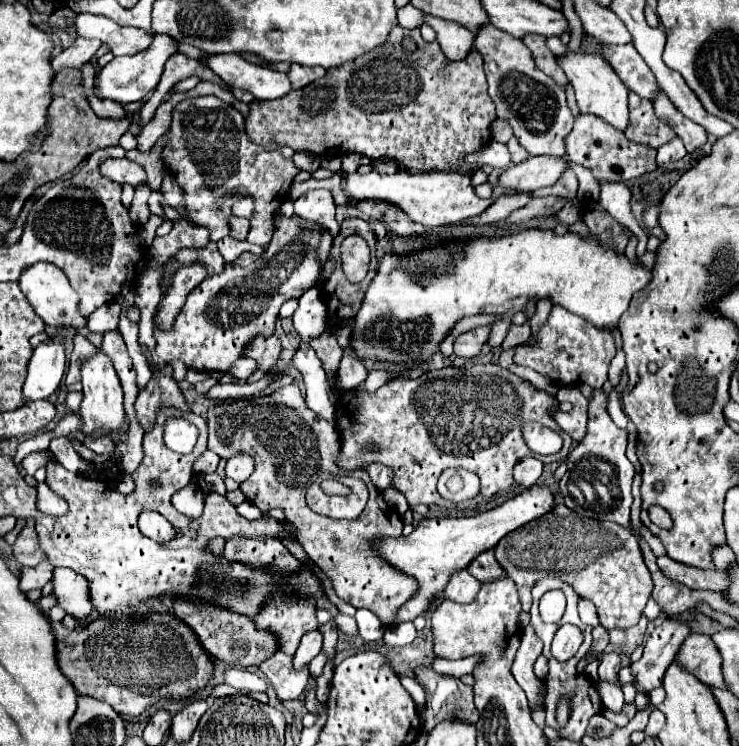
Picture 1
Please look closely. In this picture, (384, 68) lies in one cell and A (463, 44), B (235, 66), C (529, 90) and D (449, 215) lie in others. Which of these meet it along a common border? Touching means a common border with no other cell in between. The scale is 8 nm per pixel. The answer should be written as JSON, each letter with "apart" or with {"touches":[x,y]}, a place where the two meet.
{"A":{"touches":[449,58]},"B":{"touches":[273,99]},"C":{"touches":[486,81]},"D":{"touches":[431,170]}}

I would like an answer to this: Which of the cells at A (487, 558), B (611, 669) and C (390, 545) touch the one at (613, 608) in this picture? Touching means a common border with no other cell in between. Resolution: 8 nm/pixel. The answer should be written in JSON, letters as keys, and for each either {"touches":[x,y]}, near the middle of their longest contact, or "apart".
{"A":{"touches":[499,563]},"B":"apart","C":{"touches":[524,524]}}

